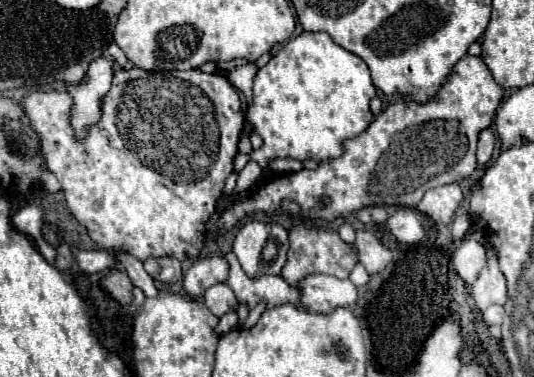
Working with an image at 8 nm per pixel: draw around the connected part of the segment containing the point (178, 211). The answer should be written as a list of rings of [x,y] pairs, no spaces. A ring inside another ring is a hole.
[[[124,67],[124,69],[116,69],[114,71],[114,81],[112,81],[112,89],[106,95],[106,101],[102,103],[104,115],[102,121],[98,125],[94,125],[94,129],[90,131],[90,137],[86,137],[86,141],[76,141],[74,133],[70,129],[70,95],[66,91],[36,91],[30,93],[24,101],[22,107],[34,127],[34,131],[40,135],[40,147],[46,155],[46,165],[48,169],[58,177],[64,193],[66,193],[66,203],[68,209],[72,211],[72,215],[78,219],[78,223],[82,223],[88,229],[90,239],[102,247],[102,249],[118,249],[124,253],[134,255],[140,261],[146,261],[148,257],[176,257],[178,261],[186,261],[186,259],[196,259],[198,257],[198,249],[204,249],[204,241],[206,241],[206,223],[210,221],[210,217],[216,213],[216,203],[224,191],[224,181],[226,177],[234,171],[234,157],[238,155],[238,137],[244,129],[244,111],[242,111],[242,103],[238,97],[238,91],[232,87],[232,83],[220,75],[220,73],[204,73],[200,69],[190,69],[190,71],[170,71],[170,73],[146,73],[142,69],[134,69],[134,67]]]

